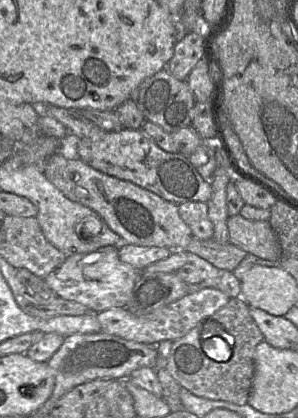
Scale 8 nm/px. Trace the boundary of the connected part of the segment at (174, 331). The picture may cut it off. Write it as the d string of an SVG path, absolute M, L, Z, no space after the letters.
M204 288L189 293L179 300L160 307L150 314L135 316L124 308L112 308L97 313L100 323L100 332L118 336L125 340L135 341L148 345L157 345L160 341L176 341L186 335L204 319L212 316L224 307L230 298L217 288Z

